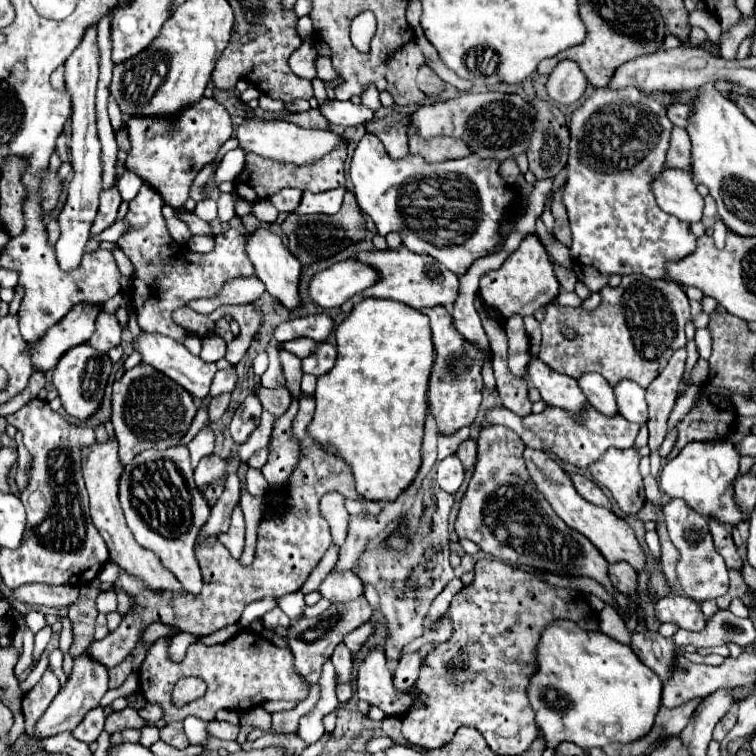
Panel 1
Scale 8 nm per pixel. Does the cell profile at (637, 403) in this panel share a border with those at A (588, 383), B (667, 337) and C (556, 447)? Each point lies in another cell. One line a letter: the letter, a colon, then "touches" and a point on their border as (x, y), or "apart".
A: touches (615, 399)
B: touches (632, 380)
C: touches (628, 419)

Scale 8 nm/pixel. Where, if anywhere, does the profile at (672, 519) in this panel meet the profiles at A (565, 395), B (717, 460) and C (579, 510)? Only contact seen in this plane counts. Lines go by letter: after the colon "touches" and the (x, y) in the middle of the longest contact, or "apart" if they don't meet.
A: apart
B: touches (690, 506)
C: apart

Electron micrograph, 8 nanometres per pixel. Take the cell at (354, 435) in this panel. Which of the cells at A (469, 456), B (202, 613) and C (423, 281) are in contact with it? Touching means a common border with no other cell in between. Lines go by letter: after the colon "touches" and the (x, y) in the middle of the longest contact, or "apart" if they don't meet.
A: apart
B: touches (332, 453)
C: touches (392, 299)

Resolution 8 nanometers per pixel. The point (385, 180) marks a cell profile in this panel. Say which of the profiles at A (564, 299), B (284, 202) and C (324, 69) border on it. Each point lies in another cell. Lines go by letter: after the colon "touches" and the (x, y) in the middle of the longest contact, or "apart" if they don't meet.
A: apart
B: apart
C: apart

